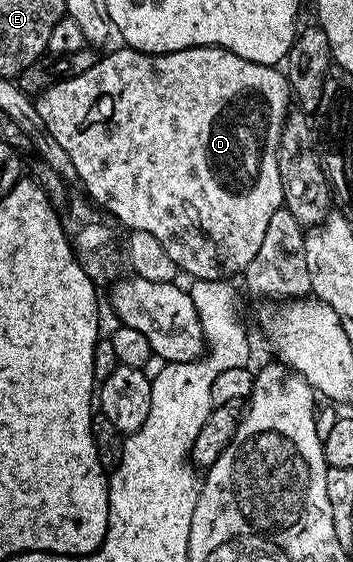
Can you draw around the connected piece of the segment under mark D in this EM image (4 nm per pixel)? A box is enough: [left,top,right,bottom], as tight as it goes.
[35,46,290,280]

